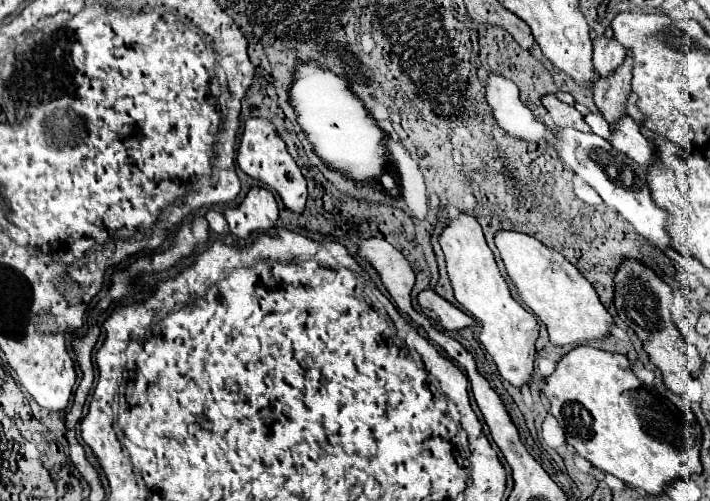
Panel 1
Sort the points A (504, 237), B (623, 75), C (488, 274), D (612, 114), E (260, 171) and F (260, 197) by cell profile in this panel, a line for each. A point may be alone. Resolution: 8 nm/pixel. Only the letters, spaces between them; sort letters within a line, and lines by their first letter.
A
B D
C
E
F

